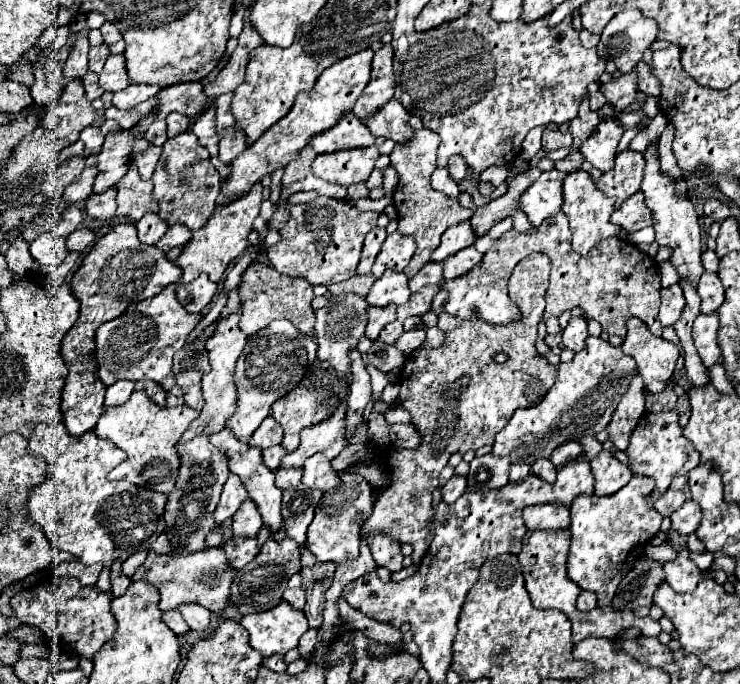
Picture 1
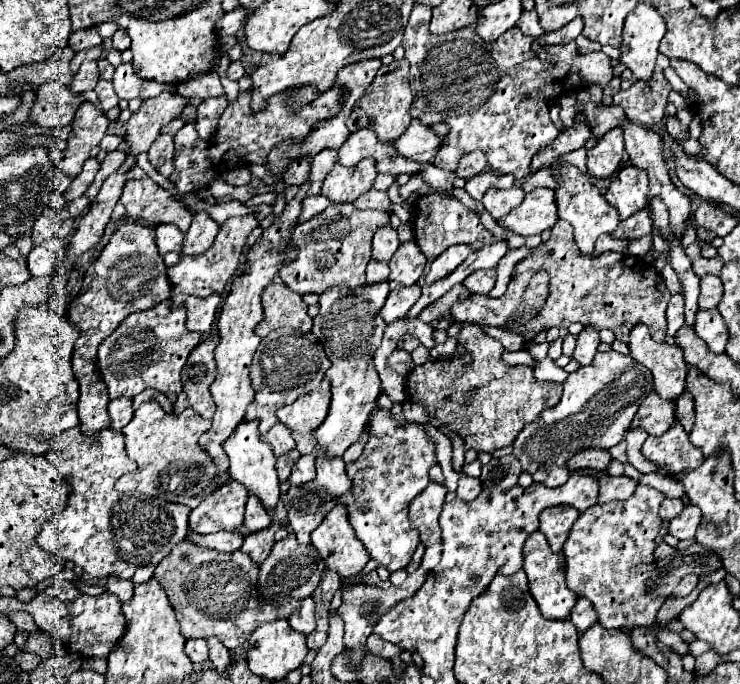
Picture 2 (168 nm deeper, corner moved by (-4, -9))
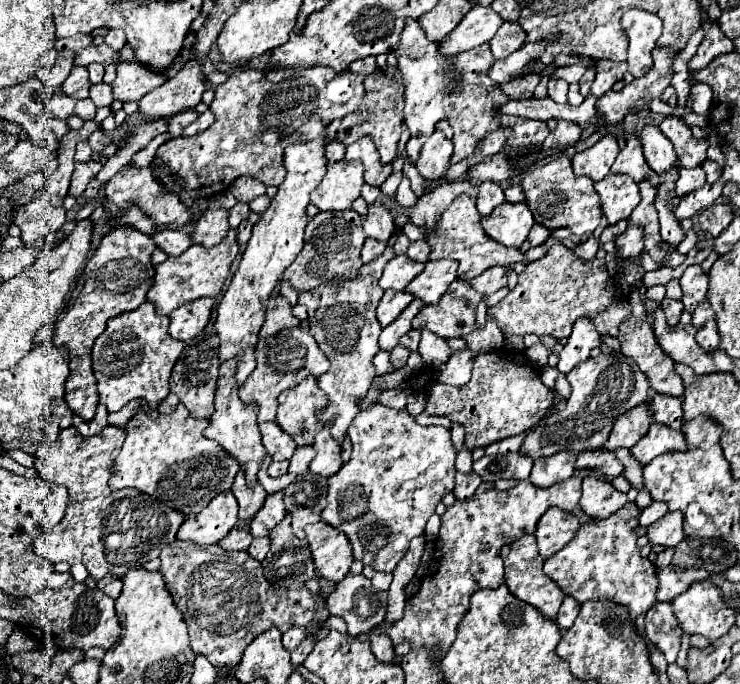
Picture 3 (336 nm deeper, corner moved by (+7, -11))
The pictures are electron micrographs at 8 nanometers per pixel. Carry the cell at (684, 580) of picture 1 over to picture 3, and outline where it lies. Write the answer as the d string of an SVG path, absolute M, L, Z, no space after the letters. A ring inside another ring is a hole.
M663 568L659 570L659 592L657 600L661 602L671 602L675 596L685 592L689 584L697 580L705 580L709 574L705 570L689 570L689 572L679 572L673 568Z

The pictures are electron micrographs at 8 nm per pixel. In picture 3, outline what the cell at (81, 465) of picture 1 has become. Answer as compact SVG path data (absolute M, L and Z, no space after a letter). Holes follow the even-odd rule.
M69 426L61 430L57 440L43 444L33 455L33 467L38 476L47 482L65 486L69 492L63 520L35 538L35 554L53 564L81 562L93 580L101 580L107 574L121 578L125 572L141 568L145 562L159 558L161 548L175 540L175 534L185 520L181 512L155 502L151 496L137 490L109 488L113 464L123 440L125 432L119 426L109 426L105 432L91 438L81 436L75 426Z

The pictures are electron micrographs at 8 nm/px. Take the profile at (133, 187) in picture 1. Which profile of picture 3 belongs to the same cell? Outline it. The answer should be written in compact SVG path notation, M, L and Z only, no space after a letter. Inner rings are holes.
M125 166L121 172L117 172L105 188L105 196L115 202L121 210L137 206L141 208L157 226L165 226L165 228L177 228L177 226L185 226L187 222L191 222L191 214L187 210L187 206L179 200L177 194L161 188L161 184L157 182L157 178L151 174L149 168L135 168L135 166Z

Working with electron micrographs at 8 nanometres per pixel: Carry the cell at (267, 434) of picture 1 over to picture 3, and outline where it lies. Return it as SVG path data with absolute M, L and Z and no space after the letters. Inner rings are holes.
M263 422L259 424L259 432L263 436L263 446L267 448L269 456L273 460L285 460L291 458L295 452L295 442L289 434L285 434L275 422Z

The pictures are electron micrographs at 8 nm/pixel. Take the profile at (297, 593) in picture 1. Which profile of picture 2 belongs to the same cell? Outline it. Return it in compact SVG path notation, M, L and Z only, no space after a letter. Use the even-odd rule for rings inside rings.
M304 598L300 610L296 610L296 614L292 614L288 618L290 628L300 632L300 634L310 634L316 628L316 618L314 618L314 600L312 598Z

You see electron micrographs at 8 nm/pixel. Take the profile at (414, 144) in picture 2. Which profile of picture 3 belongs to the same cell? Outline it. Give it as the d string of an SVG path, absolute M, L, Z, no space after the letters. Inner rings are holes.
M435 130L429 140L423 144L419 158L415 162L419 174L427 180L439 180L445 174L445 168L449 168L449 158L453 152L453 142L445 138L441 130Z

